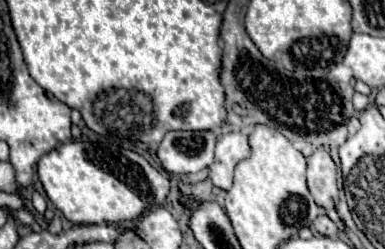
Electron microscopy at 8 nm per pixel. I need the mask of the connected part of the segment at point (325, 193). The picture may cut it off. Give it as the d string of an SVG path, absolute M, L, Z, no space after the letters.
M318 147L308 157L308 187L314 195L314 201L330 209L338 201L338 181L336 181L336 165L332 161L328 147Z

